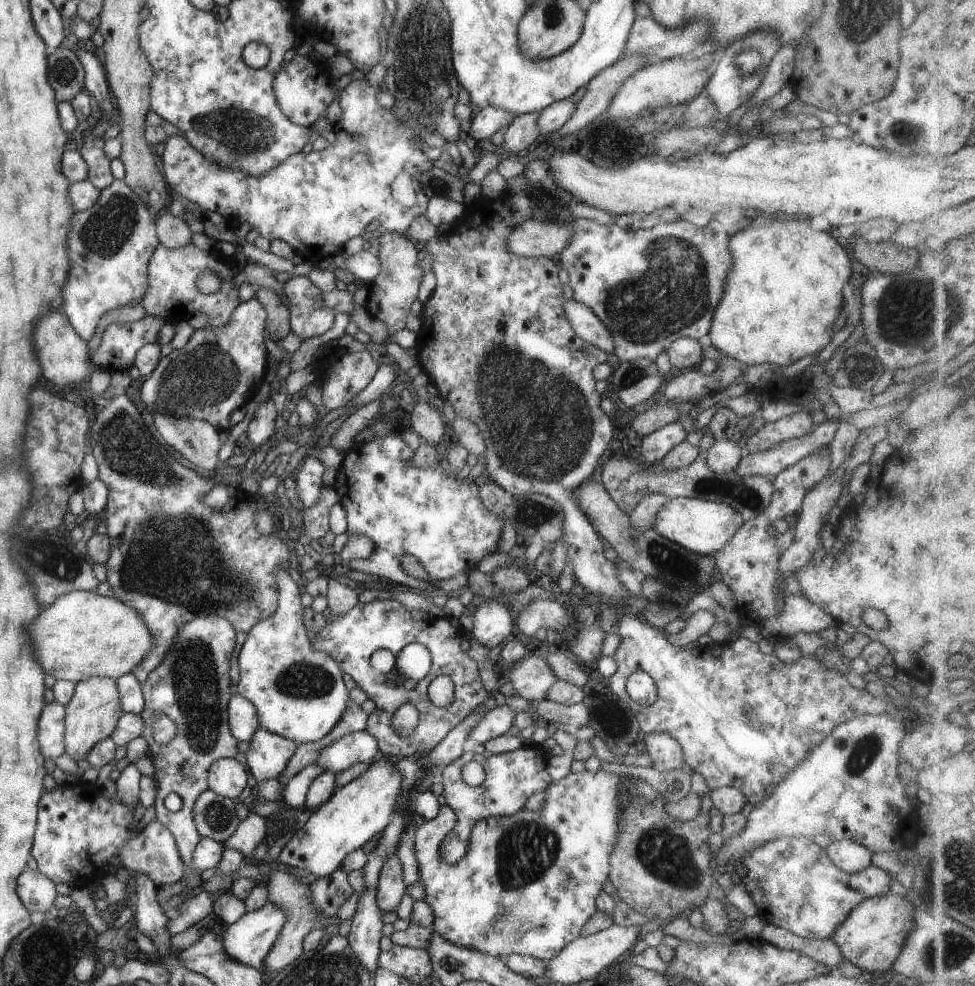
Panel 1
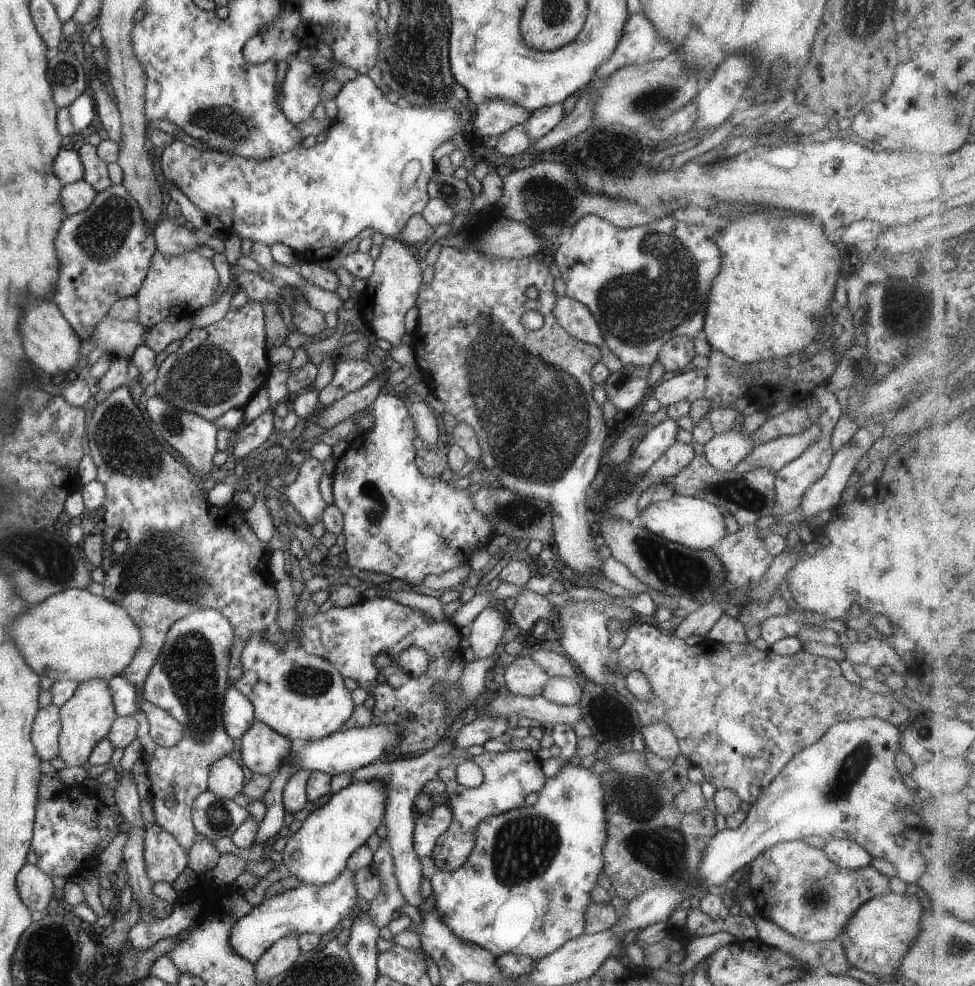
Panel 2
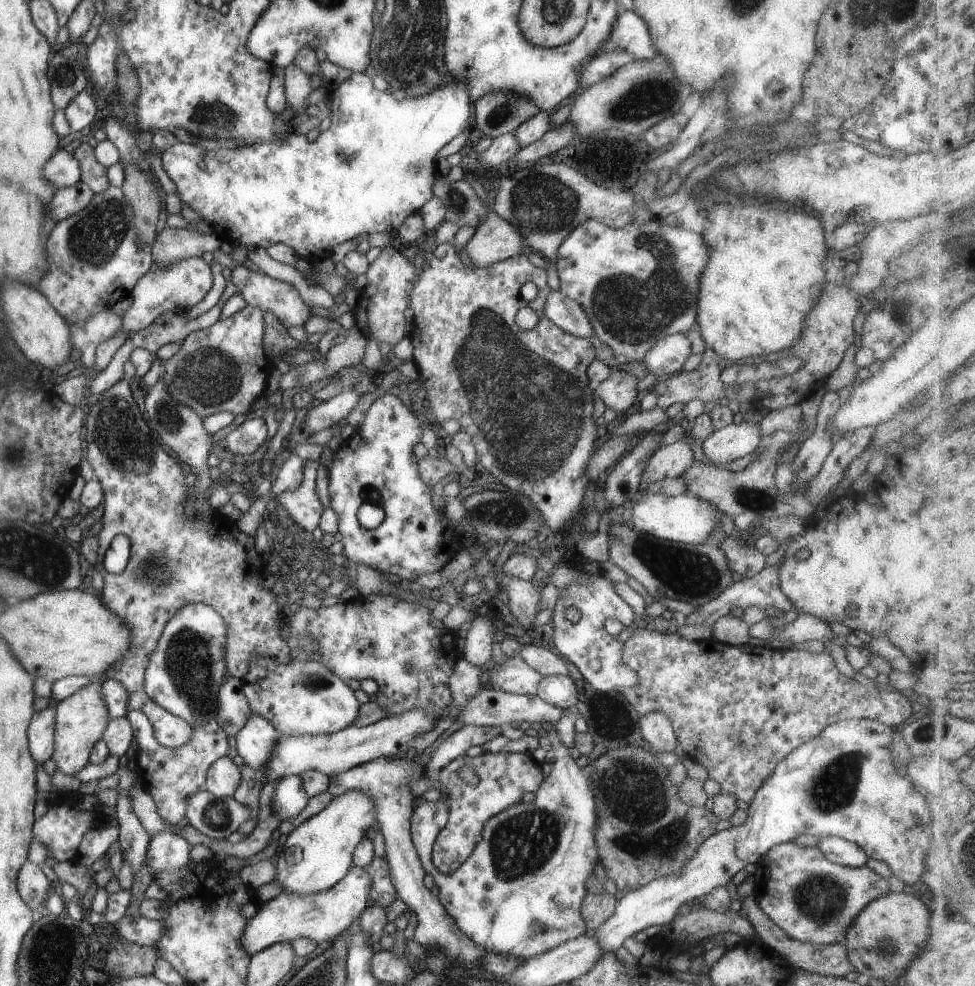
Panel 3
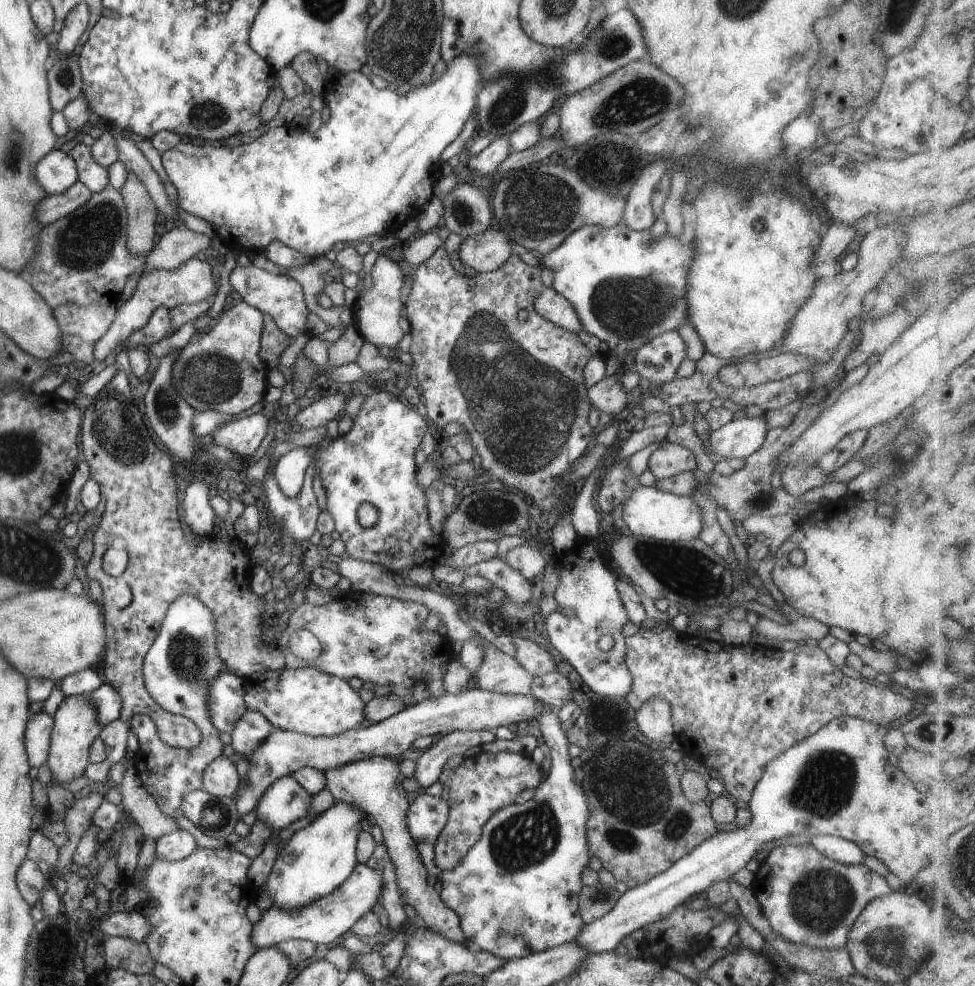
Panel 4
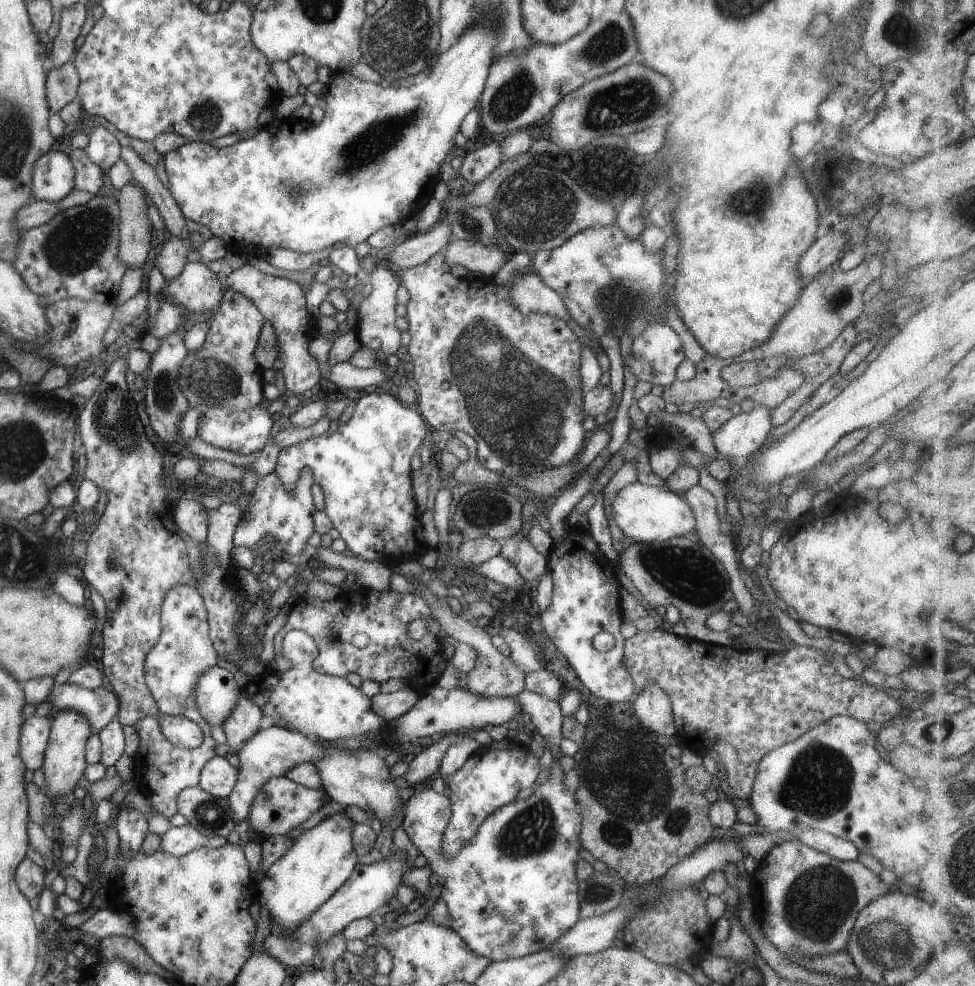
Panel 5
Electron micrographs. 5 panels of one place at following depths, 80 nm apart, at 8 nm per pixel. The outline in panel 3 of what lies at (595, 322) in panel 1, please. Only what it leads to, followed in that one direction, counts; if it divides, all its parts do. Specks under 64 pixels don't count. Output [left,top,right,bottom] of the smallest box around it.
[543,290,595,339]

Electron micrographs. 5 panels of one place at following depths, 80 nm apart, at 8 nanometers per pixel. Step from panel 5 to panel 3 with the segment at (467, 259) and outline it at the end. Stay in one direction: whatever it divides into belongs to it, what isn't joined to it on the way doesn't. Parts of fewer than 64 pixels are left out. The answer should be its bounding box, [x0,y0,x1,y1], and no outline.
[464,204,524,267]

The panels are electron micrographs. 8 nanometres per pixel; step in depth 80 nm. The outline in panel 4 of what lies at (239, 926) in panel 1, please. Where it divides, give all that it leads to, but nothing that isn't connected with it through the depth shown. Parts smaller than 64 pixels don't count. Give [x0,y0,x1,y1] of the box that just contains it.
[250,863,381,949]

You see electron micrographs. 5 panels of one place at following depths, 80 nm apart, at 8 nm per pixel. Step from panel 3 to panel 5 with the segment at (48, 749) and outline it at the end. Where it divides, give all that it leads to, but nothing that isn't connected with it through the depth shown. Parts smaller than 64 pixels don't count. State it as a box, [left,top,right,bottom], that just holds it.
[20,715,50,770]

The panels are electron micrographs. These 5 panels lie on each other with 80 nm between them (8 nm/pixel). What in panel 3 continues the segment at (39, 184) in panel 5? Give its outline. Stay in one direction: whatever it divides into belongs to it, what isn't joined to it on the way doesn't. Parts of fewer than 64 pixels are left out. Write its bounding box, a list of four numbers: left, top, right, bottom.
[41,149,80,189]

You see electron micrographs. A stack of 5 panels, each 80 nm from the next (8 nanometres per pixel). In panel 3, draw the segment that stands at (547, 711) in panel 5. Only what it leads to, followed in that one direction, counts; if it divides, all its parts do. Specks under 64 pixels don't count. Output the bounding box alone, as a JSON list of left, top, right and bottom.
[410,729,598,959]

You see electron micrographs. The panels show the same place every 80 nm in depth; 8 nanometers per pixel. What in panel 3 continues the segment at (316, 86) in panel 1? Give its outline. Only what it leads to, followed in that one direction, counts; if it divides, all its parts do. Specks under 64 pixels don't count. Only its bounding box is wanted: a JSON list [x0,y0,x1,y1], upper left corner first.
[284,63,312,114]

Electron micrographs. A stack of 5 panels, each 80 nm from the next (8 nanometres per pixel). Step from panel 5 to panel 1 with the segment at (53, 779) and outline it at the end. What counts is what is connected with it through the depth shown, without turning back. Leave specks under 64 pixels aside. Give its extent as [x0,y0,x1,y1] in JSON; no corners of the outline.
[64,675,121,761]

